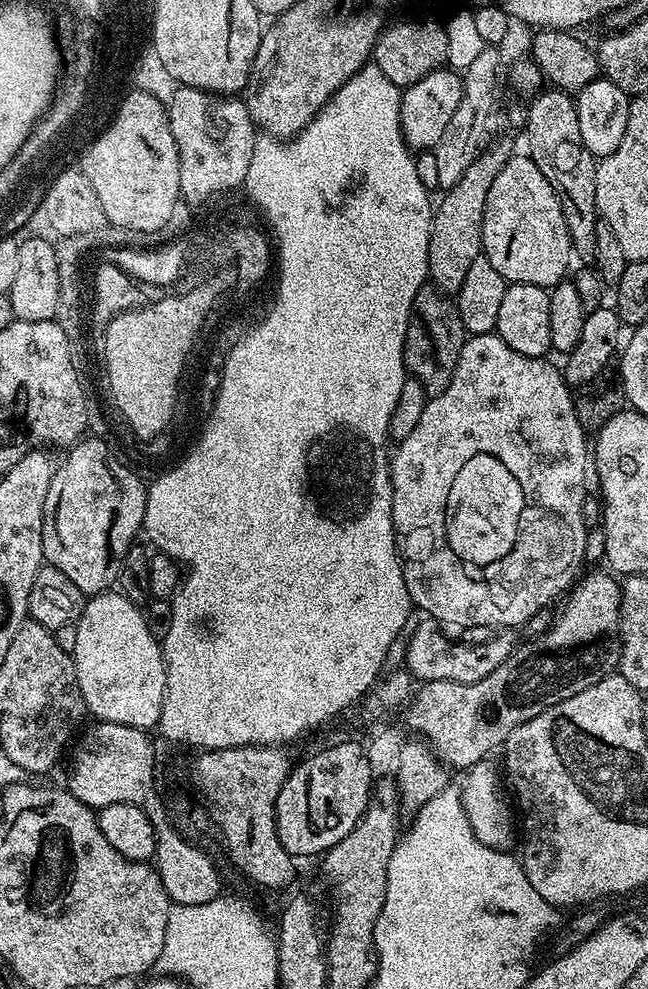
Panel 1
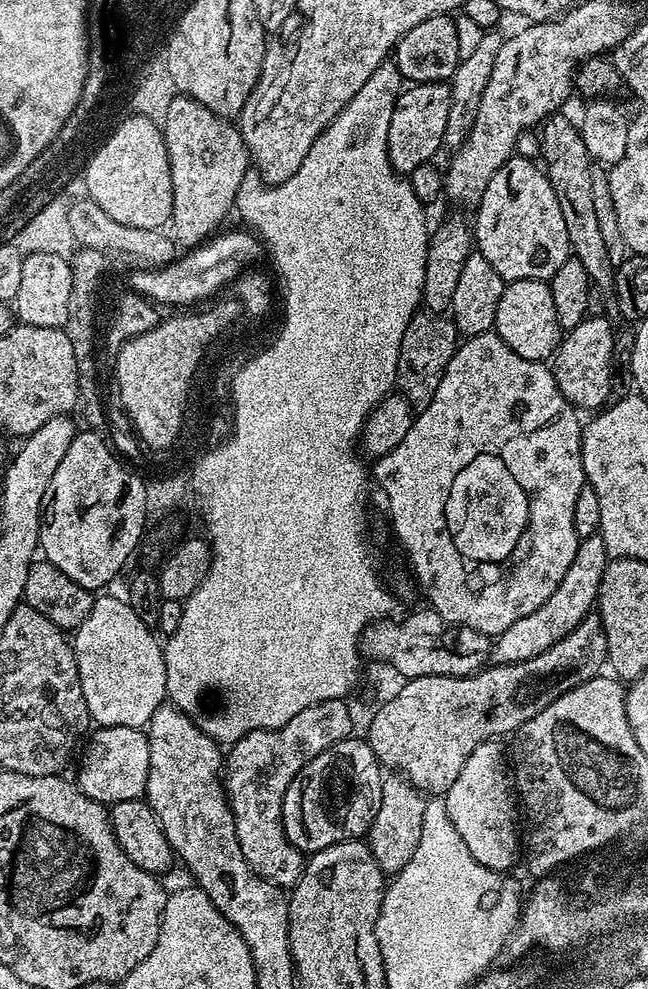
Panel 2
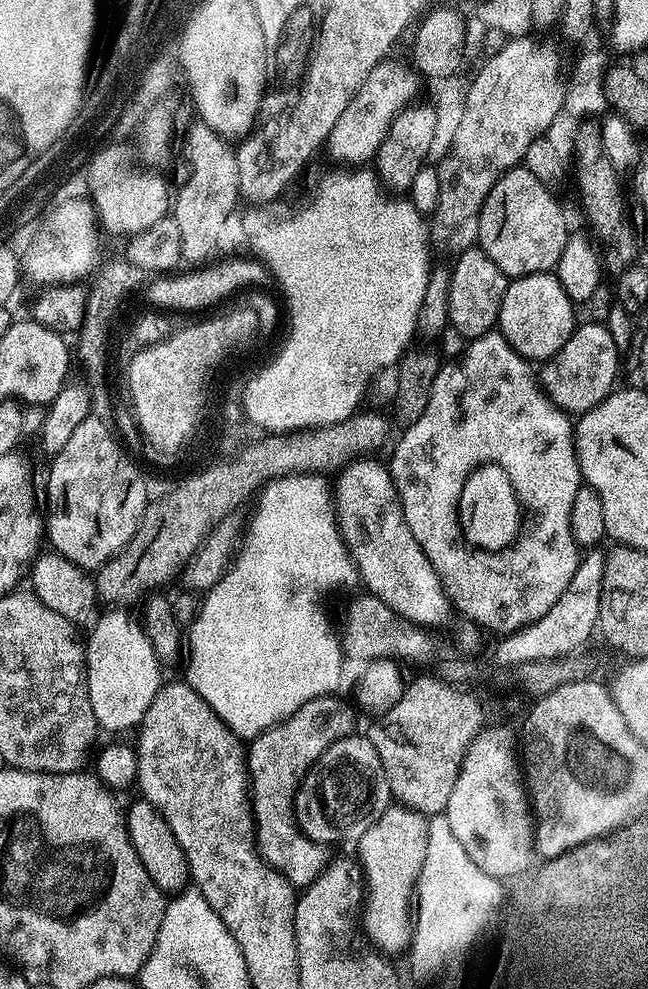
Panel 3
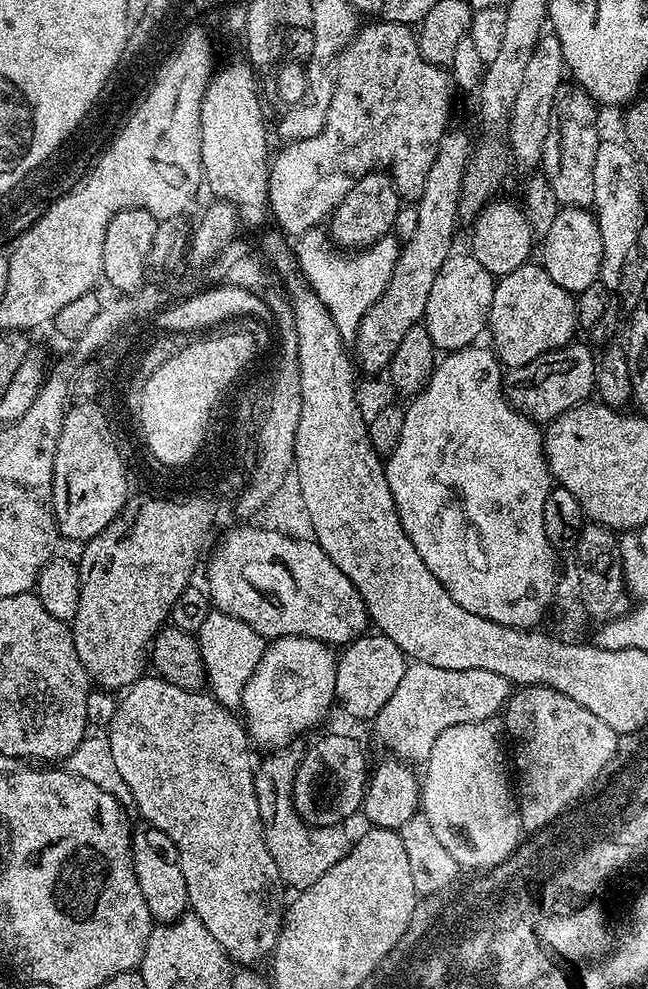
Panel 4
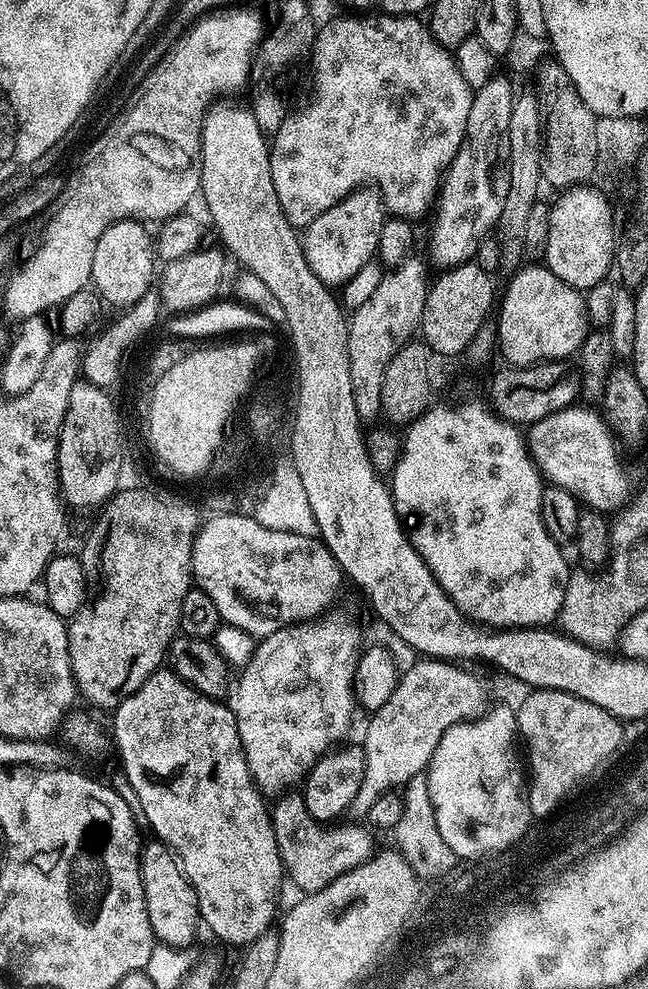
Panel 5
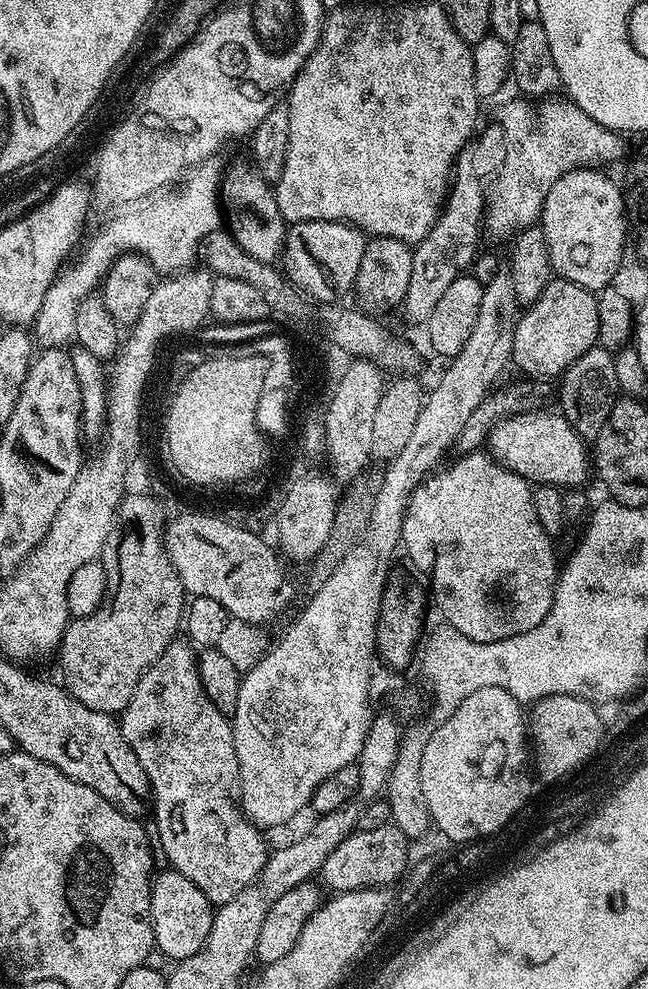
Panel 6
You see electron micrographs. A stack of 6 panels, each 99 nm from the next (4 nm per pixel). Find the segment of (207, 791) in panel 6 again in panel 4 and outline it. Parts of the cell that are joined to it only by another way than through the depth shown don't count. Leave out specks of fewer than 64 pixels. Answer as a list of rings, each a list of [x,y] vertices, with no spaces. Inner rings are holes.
[[[157,674],[141,676],[121,696],[124,697],[119,697],[112,720],[106,724],[106,735],[110,742],[111,753],[114,754],[115,763],[119,767],[123,781],[130,786],[130,791],[134,794],[141,817],[158,830],[162,830],[162,834],[166,834],[178,850],[182,878],[186,878],[188,887],[188,903],[191,911],[210,930],[210,934],[214,934],[214,938],[218,938],[218,942],[228,951],[229,957],[237,965],[256,966],[259,960],[267,961],[276,950],[276,943],[280,938],[280,928],[284,924],[285,909],[282,904],[280,908],[280,891],[285,891],[286,885],[280,879],[278,866],[274,866],[274,858],[270,858],[270,850],[266,850],[264,827],[262,818],[258,814],[254,760],[252,764],[253,749],[250,747],[247,727],[242,723],[241,717],[240,720],[236,717],[237,713],[233,709],[216,703],[215,696],[205,694],[203,691],[190,692],[179,686],[171,685]]]

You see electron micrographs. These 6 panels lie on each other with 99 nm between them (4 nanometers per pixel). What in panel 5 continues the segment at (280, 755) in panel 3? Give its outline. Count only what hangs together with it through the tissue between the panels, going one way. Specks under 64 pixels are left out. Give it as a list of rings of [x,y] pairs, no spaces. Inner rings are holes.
[[[296,794],[281,795],[271,805],[270,811],[272,813],[272,825],[274,826],[274,838],[278,842],[278,850],[284,863],[287,879],[289,881],[292,879],[301,888],[299,890],[301,893],[307,894],[322,890],[327,884],[334,882],[334,878],[362,866],[374,855],[371,836],[373,833],[367,827],[325,827],[323,823],[317,822],[314,817],[302,814],[301,797],[292,795]]]

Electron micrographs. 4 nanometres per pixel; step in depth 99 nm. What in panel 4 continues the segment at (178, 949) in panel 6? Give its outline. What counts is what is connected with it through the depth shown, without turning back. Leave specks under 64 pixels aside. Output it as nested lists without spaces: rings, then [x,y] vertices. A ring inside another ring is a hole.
[[[147,822],[132,828],[132,865],[138,886],[142,886],[142,898],[146,898],[146,906],[150,906],[153,921],[170,924],[189,911],[188,887],[186,878],[182,878],[180,855],[162,830]]]

